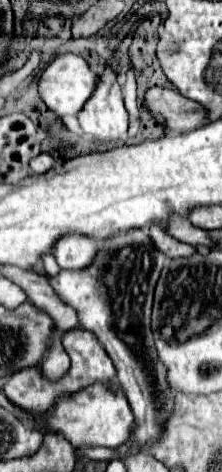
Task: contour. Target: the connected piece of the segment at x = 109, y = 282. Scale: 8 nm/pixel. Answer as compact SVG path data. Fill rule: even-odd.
M135 227L103 239L91 265L83 269L61 269L57 277L49 277L43 269L33 267L37 275L47 277L55 295L77 311L79 325L91 331L111 357L117 369L117 383L127 395L139 425L131 441L139 445L145 445L163 431L163 423L171 417L175 405L175 391L167 385L165 369L159 365L151 333L153 289L163 261L165 255L155 247L147 229Z

